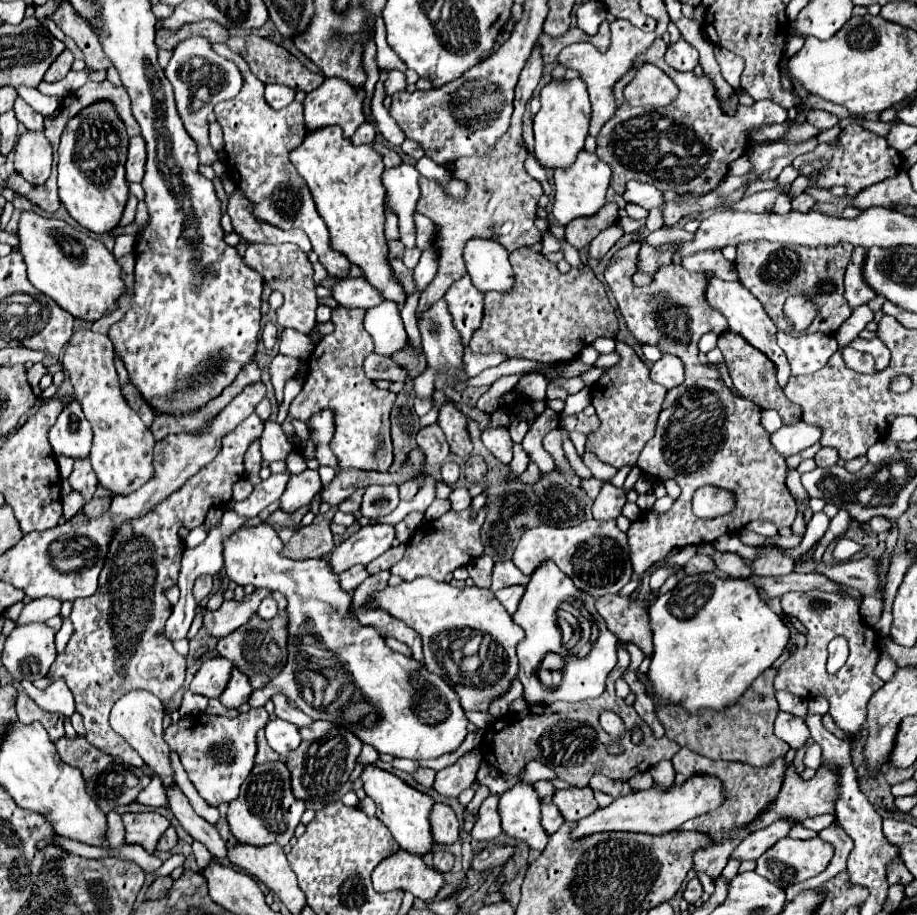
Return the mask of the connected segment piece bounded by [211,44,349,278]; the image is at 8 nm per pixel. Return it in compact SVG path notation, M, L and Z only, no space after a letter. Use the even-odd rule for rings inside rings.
M211 44L211 48L223 58L233 60L243 76L241 92L235 98L219 102L215 106L215 116L225 138L223 152L227 156L225 164L229 168L229 176L235 180L241 192L251 202L255 202L255 216L259 216L259 220L267 220L269 224L281 224L281 228L301 228L309 236L313 250L317 252L319 262L327 268L327 272L331 276L347 276L349 260L341 252L335 252L331 248L329 230L313 204L311 192L287 158L289 150L301 144L303 136L307 134L303 104L291 102L283 110L273 110L263 98L263 82L251 74L247 62L239 54L227 50L225 44Z

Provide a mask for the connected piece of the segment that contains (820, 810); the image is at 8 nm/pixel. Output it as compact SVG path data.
M787 766L787 774L785 774L785 780L783 780L783 786L779 790L779 794L775 796L775 800L749 824L745 824L743 828L735 828L735 830L723 830L723 838L729 838L729 836L739 836L739 838L745 838L749 836L751 832L755 830L761 830L761 828L767 828L769 824L777 822L777 820L791 820L795 824L803 822L805 818L811 818L811 816L817 816L817 814L825 814L825 812L833 812L831 804L835 802L835 780L831 780L831 772L827 772L827 768L819 768L817 770L817 776L811 778L811 780L803 780L797 772L795 772L795 766Z

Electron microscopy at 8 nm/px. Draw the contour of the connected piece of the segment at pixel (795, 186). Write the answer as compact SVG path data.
M797 176L797 178L793 180L793 184L791 184L791 190L787 192L787 198L793 200L795 196L799 196L799 194L807 188L807 184L809 184L809 180L807 180L805 176Z

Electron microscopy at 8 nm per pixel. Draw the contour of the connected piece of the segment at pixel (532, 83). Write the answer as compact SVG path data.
M535 46L535 52L531 52L527 60L527 68L523 68L519 76L519 84L515 88L515 110L511 116L511 126L499 140L495 152L485 158L459 158L453 164L453 176L461 176L469 184L469 192L463 200L451 200L439 192L439 186L427 178L419 178L421 196L417 200L417 212L429 216L437 224L437 238L435 244L439 246L439 272L435 280L427 286L423 296L419 298L417 314L423 308L429 308L435 300L443 298L447 288L459 280L465 274L465 262L463 262L463 248L465 242L471 238L491 238L497 240L507 252L513 252L523 246L531 246L541 242L543 234L535 226L535 212L537 202L543 194L541 182L531 178L525 170L525 160L529 156L525 142L523 142L523 114L529 98L533 96L533 90L539 84L543 72L541 54Z

